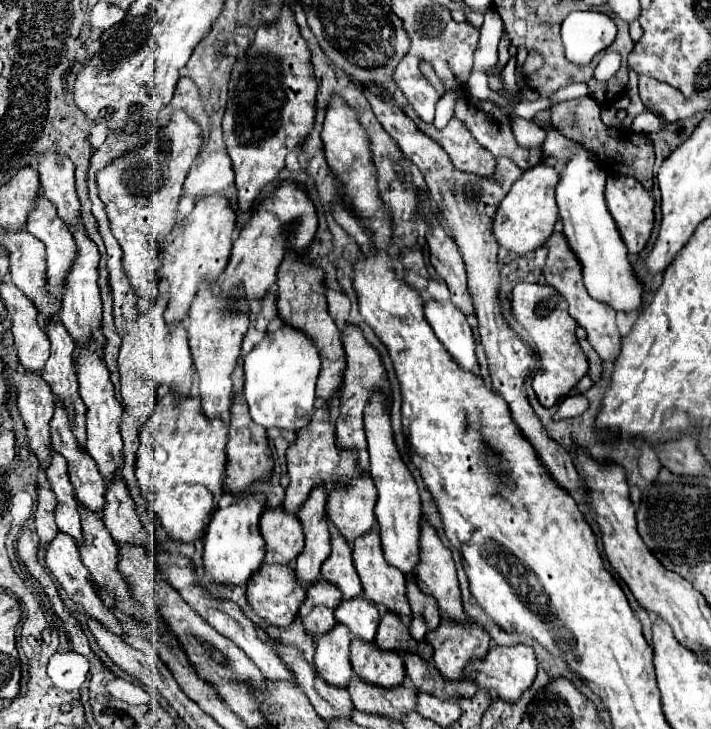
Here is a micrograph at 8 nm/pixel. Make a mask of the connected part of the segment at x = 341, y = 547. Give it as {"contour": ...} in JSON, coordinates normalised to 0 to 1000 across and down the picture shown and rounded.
{"contour":[[[466,728],[466,761],[451,778],[451,791],[482,813],[482,824],[505,819],[511,811],[494,772],[494,748],[485,739],[477,739],[474,728]]]}

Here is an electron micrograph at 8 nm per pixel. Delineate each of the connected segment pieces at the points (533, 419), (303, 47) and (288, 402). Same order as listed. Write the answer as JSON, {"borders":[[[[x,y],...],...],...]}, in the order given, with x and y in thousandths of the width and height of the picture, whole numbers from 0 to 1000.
{"borders":[[[[513,122],[513,130],[522,141],[522,150],[527,152],[527,160],[539,171],[539,177],[556,191],[556,196],[570,210],[570,215],[578,218],[586,226],[586,232],[595,237],[606,276],[612,278],[629,320],[637,325],[637,331],[648,342],[648,350],[651,350],[651,358],[654,358],[654,366],[657,366],[660,405],[662,405],[662,413],[665,413],[665,421],[668,421],[668,432],[674,438],[674,460],[677,460],[677,471],[682,476],[685,501],[688,501],[688,512],[691,512],[696,536],[713,550],[724,583],[733,588],[736,599],[750,610],[761,638],[775,652],[775,657],[792,674],[797,674],[812,690],[826,690],[828,676],[823,671],[817,652],[809,643],[806,627],[797,621],[797,616],[792,616],[783,605],[778,605],[767,594],[767,588],[758,580],[755,569],[750,567],[741,545],[733,539],[738,517],[752,503],[752,484],[710,443],[710,438],[705,432],[705,421],[702,421],[702,366],[699,366],[702,336],[696,333],[696,325],[693,325],[693,317],[691,317],[691,306],[693,306],[691,300],[693,300],[702,278],[707,276],[707,270],[713,267],[719,254],[736,240],[736,235],[713,215],[696,218],[699,226],[696,226],[696,237],[691,243],[677,243],[677,240],[668,240],[668,237],[646,235],[646,232],[637,229],[626,204],[615,193],[609,193],[598,182],[592,182],[584,174],[584,169],[578,169],[578,163],[572,163],[572,158],[567,158],[564,150],[544,141],[539,133],[527,130],[525,125]]],[[[398,10],[392,26],[359,45],[356,62],[331,86],[322,114],[322,139],[314,160],[314,191],[328,221],[333,281],[345,292],[364,265],[390,246],[401,215],[432,191],[443,169],[443,106],[437,103],[432,59],[421,45],[412,15]]],[[[398,446],[342,490],[345,495],[345,547],[359,580],[373,588],[392,586],[421,591],[435,583],[443,553],[443,523],[449,514],[449,484],[437,465],[423,454]]]]}

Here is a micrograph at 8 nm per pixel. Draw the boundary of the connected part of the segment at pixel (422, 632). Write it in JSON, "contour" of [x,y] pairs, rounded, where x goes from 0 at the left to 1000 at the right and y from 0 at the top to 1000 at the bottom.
{"contour":[[[578,789],[578,794],[572,794],[572,819],[575,819],[578,841],[581,841],[575,868],[584,879],[595,879],[601,866],[612,866],[617,860],[617,855],[620,855],[617,835],[612,833],[612,822],[601,822],[601,816],[595,816],[589,811],[589,805],[584,805],[581,789]]]}

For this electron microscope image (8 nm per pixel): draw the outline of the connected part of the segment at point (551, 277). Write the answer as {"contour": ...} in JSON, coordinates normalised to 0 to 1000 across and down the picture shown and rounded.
{"contour":[[[792,317],[772,322],[764,339],[769,342],[769,358],[767,358],[767,366],[764,366],[767,391],[778,394],[781,399],[786,399],[797,410],[800,432],[826,454],[826,468],[842,484],[842,490],[848,495],[865,495],[865,490],[871,487],[871,479],[873,479],[873,460],[871,460],[868,446],[865,446],[865,427],[857,418],[834,410],[826,402],[826,396],[820,391],[820,377],[817,377],[820,366],[817,366],[812,350],[806,347],[806,342],[800,339]]]}

